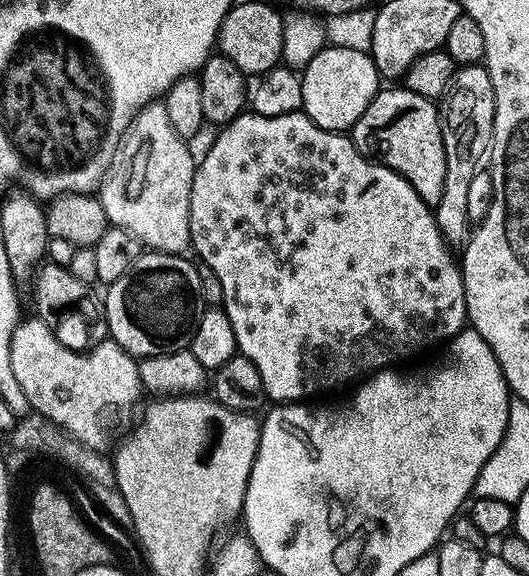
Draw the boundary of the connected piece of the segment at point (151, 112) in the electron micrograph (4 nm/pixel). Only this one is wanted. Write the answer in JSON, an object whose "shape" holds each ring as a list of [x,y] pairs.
{"shape":[[[150,103],[136,114],[123,145],[126,150],[128,148],[137,150],[130,155],[129,161],[123,162],[122,165],[114,164],[99,186],[99,200],[110,226],[131,234],[146,250],[178,255],[188,254],[191,249],[189,204],[191,203],[191,183],[195,162],[189,153],[187,141],[176,133],[168,121],[164,104]]]}

